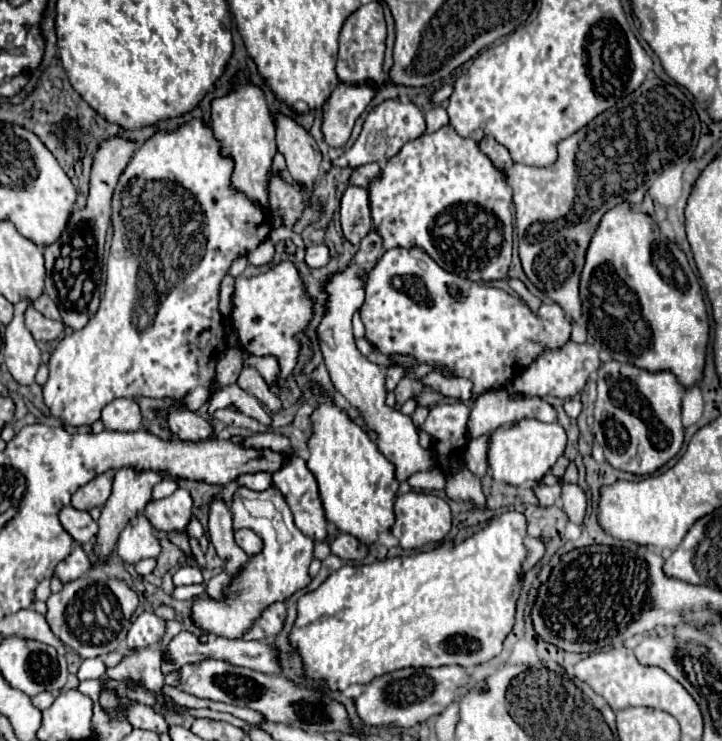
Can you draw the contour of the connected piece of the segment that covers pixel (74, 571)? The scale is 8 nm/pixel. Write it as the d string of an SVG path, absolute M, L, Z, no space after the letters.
M76 546L70 552L70 556L66 560L62 560L62 564L58 564L56 576L60 578L62 584L66 584L66 582L72 582L72 580L80 578L82 574L86 574L90 570L92 570L92 562L90 562L88 554L80 546Z

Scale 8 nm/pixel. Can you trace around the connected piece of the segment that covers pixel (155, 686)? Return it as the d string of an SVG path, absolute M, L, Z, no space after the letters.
M166 622L166 634L162 636L162 640L142 652L136 652L134 656L126 656L120 664L116 664L114 668L106 670L106 678L114 678L114 680L124 680L124 678L136 678L142 680L144 686L154 692L156 696L156 704L154 704L154 712L162 712L162 688L164 688L164 674L160 670L162 664L162 650L168 646L168 642L178 636L182 632L182 624L180 622Z

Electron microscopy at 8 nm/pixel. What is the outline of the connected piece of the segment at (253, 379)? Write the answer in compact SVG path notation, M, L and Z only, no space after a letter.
M246 366L238 378L238 386L246 390L248 394L256 396L262 404L266 404L270 410L280 410L280 400L272 394L266 380L260 376L260 372L252 366Z

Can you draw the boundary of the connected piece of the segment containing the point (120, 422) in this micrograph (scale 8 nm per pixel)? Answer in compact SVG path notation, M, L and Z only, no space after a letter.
M116 398L102 408L102 422L106 430L136 432L142 428L142 414L132 398Z

